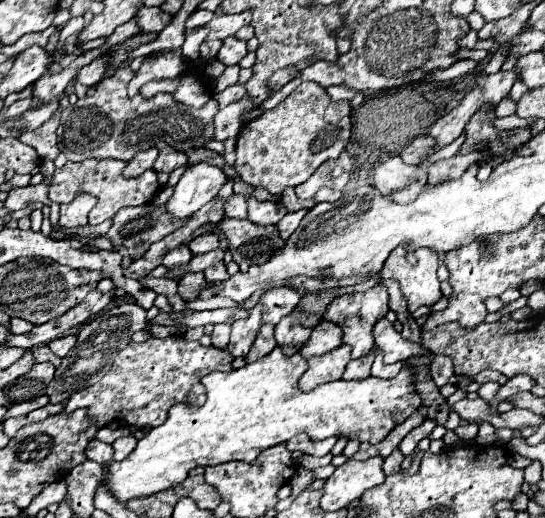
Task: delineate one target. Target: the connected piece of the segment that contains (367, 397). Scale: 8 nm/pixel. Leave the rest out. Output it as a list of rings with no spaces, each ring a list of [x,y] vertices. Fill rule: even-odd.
[[[277,345],[269,355],[255,363],[247,363],[241,369],[233,369],[231,373],[209,373],[201,381],[207,385],[207,401],[203,407],[189,405],[173,405],[167,415],[167,421],[155,429],[151,429],[139,443],[133,453],[123,461],[113,461],[109,465],[109,473],[105,475],[105,485],[113,491],[119,501],[129,501],[135,497],[147,497],[151,493],[163,491],[175,483],[183,483],[187,473],[195,467],[219,465],[227,461],[245,461],[251,463],[255,457],[279,443],[287,443],[291,437],[305,433],[311,441],[323,441],[327,437],[345,437],[357,439],[361,443],[381,443],[393,427],[403,423],[413,411],[419,409],[421,397],[413,385],[413,371],[403,367],[401,373],[393,379],[363,379],[363,381],[335,381],[327,385],[319,385],[317,389],[305,393],[299,389],[299,375],[307,369],[307,361],[301,353],[287,357],[283,349]]]

